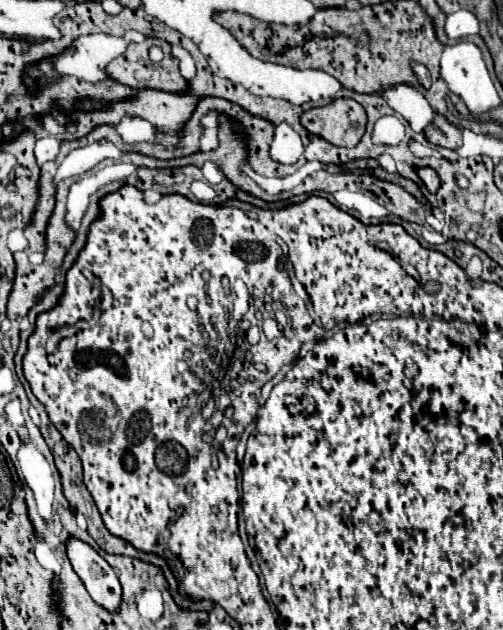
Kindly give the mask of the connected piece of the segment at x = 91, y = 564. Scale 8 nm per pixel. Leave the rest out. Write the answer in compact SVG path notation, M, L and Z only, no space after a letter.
M70 536L66 550L72 568L84 582L90 596L104 608L116 610L120 604L120 582L110 564L86 542Z

